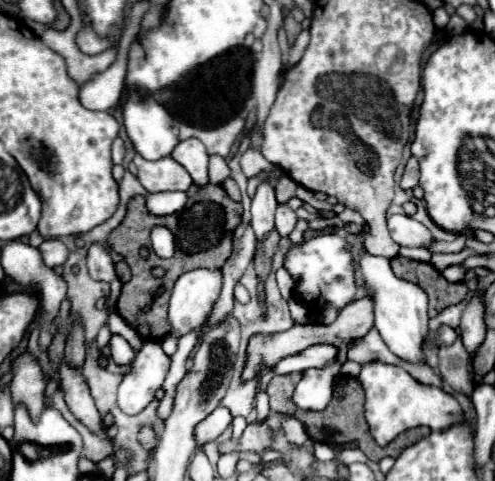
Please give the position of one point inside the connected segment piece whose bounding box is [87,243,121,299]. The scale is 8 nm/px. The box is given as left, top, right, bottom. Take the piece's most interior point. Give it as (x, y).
(101, 268)

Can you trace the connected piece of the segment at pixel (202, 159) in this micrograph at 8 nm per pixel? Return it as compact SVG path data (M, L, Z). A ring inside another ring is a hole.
M199 139L181 141L173 149L171 157L189 171L189 175L193 177L193 181L197 185L209 183L209 179L207 179L207 151Z

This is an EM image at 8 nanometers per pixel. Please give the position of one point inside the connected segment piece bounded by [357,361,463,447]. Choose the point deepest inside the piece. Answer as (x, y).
(394, 402)

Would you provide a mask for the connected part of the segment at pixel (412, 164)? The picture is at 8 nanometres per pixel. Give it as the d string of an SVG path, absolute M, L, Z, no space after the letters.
M411 157L407 161L407 167L405 167L405 173L401 179L401 187L407 191L407 189L413 189L417 183L419 183L419 161L415 157Z

